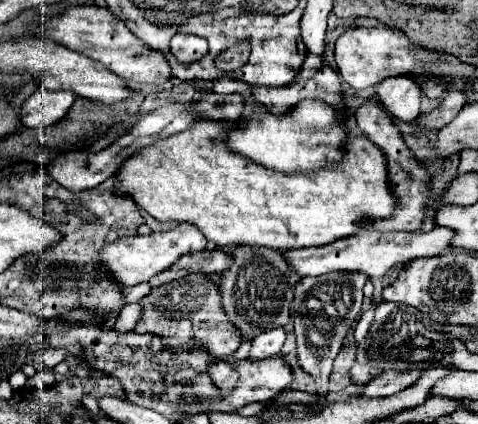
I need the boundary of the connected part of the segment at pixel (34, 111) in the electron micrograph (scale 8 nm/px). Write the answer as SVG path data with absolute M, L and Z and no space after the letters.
M39 88L21 110L21 122L29 128L45 128L61 120L73 102L77 100L77 94L71 90L47 90Z

